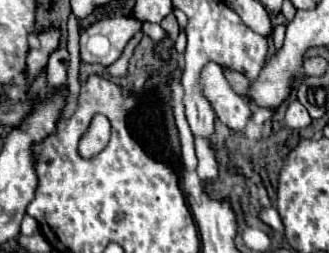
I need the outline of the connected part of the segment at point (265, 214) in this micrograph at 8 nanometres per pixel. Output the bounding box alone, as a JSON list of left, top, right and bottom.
[257,207,283,231]

